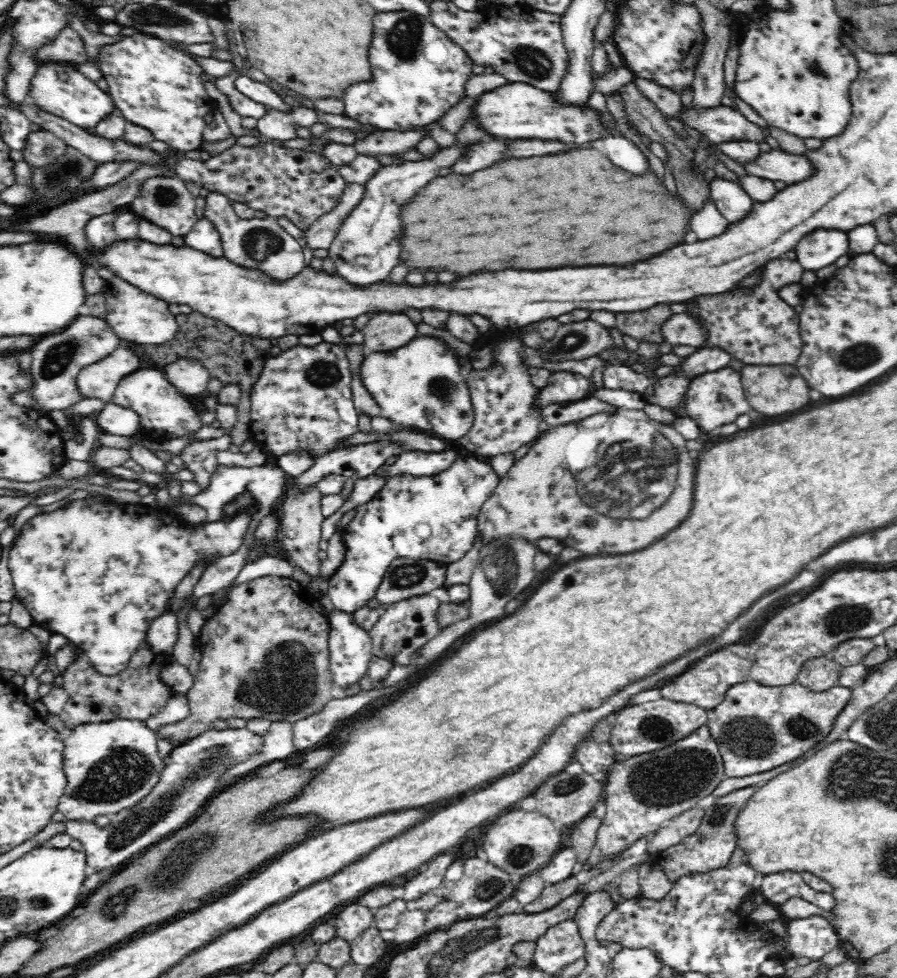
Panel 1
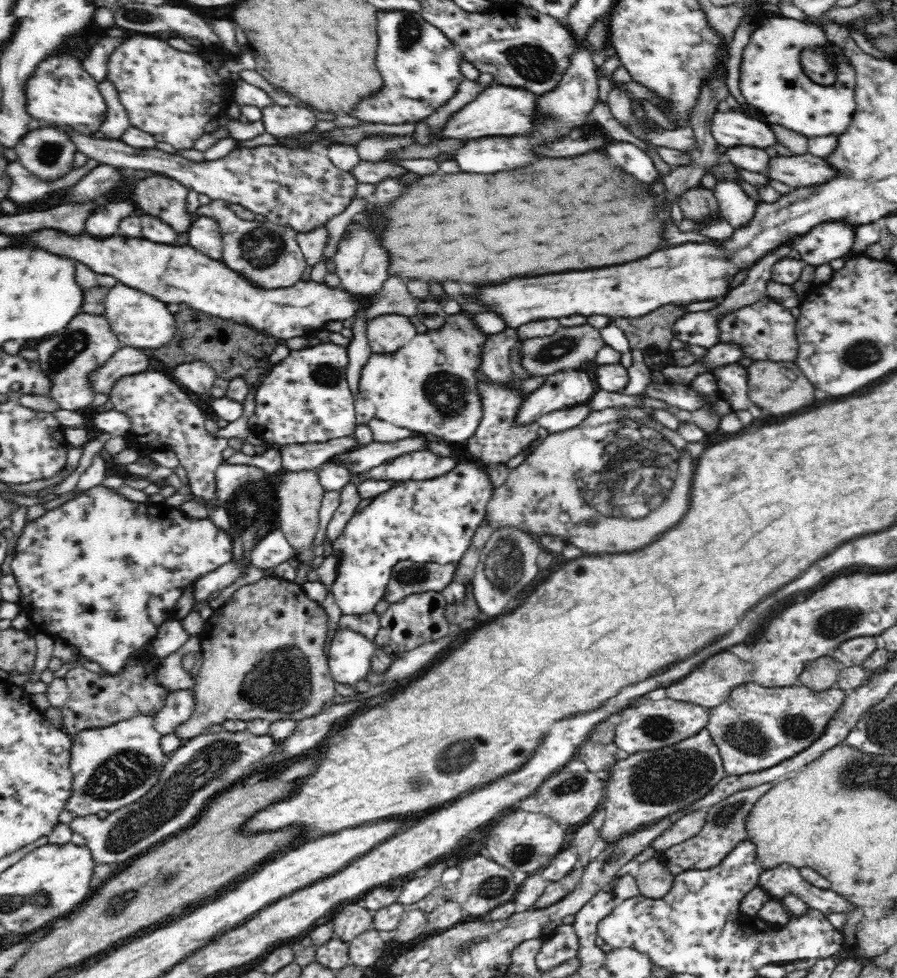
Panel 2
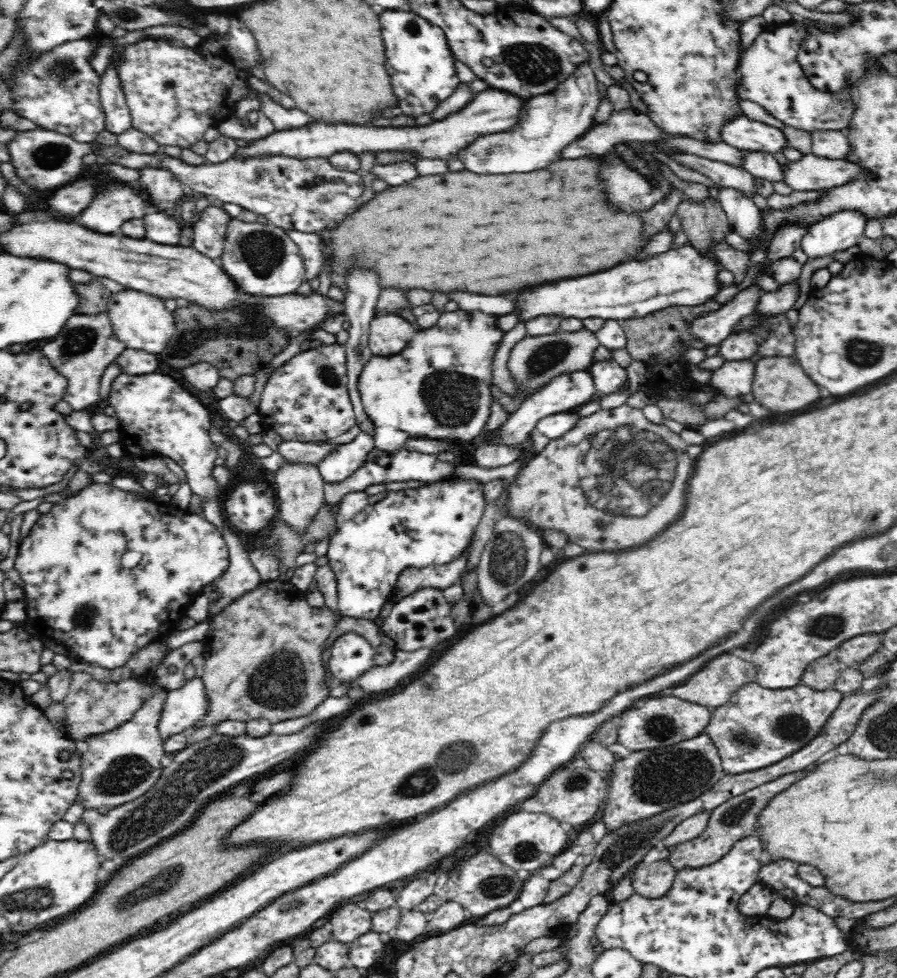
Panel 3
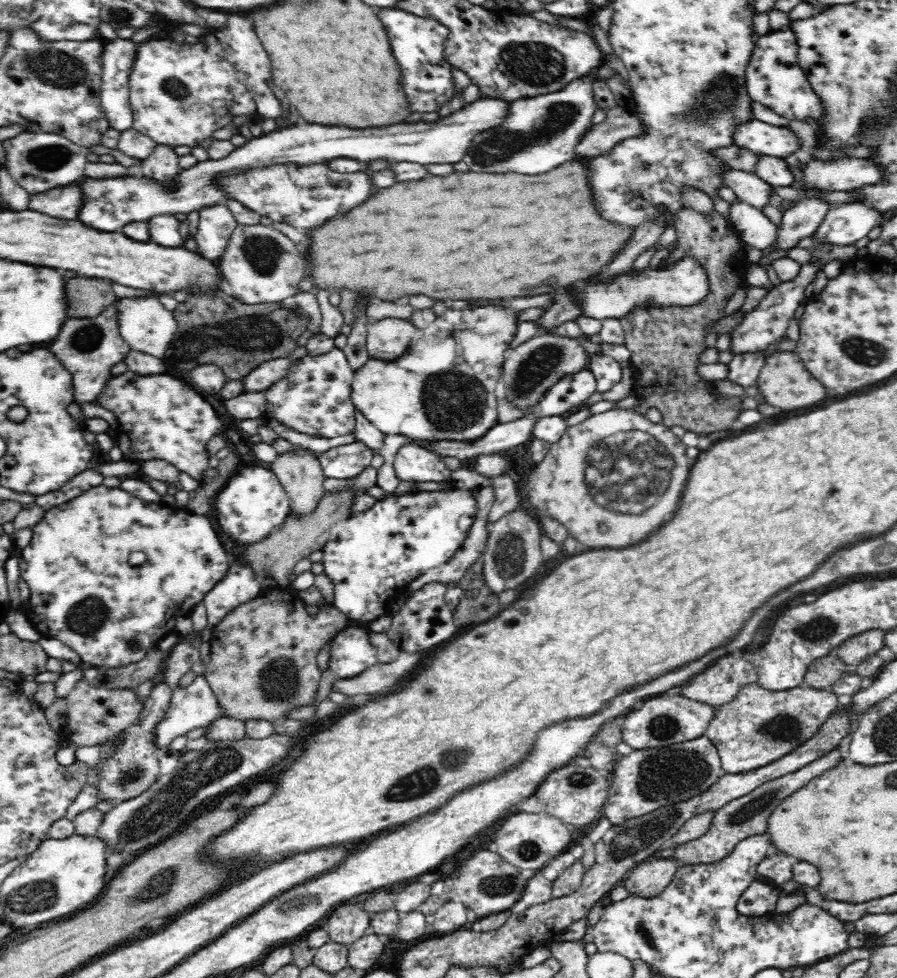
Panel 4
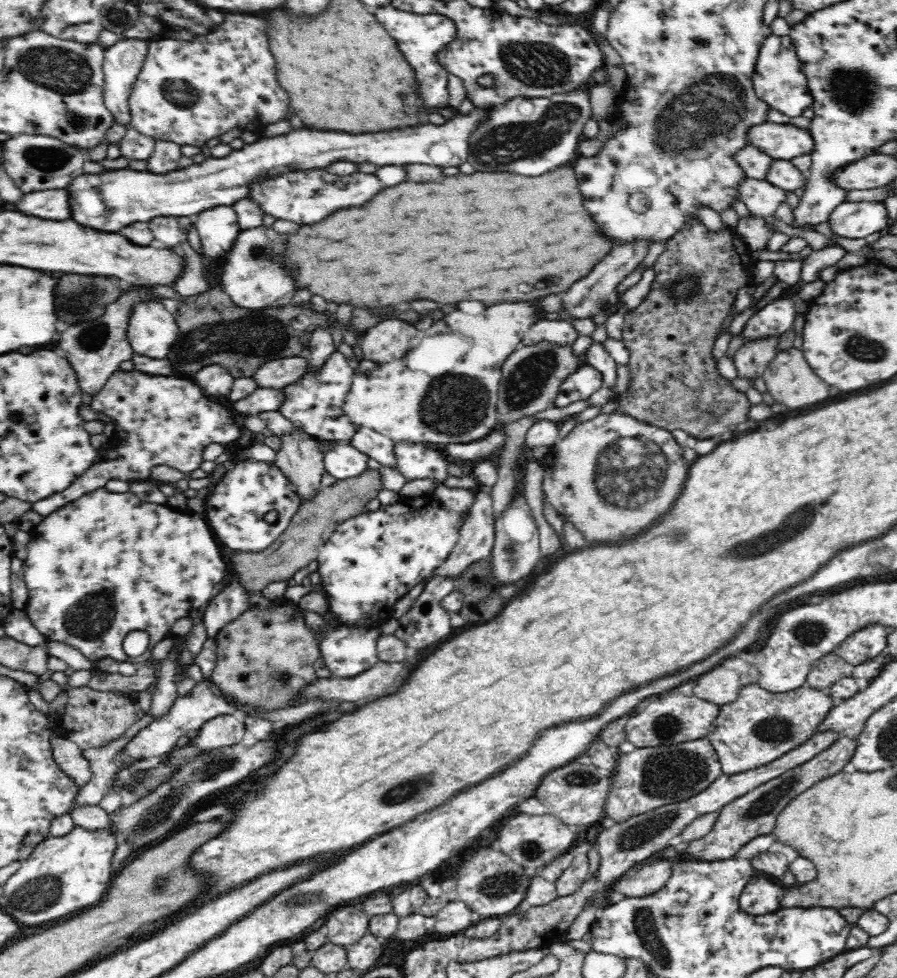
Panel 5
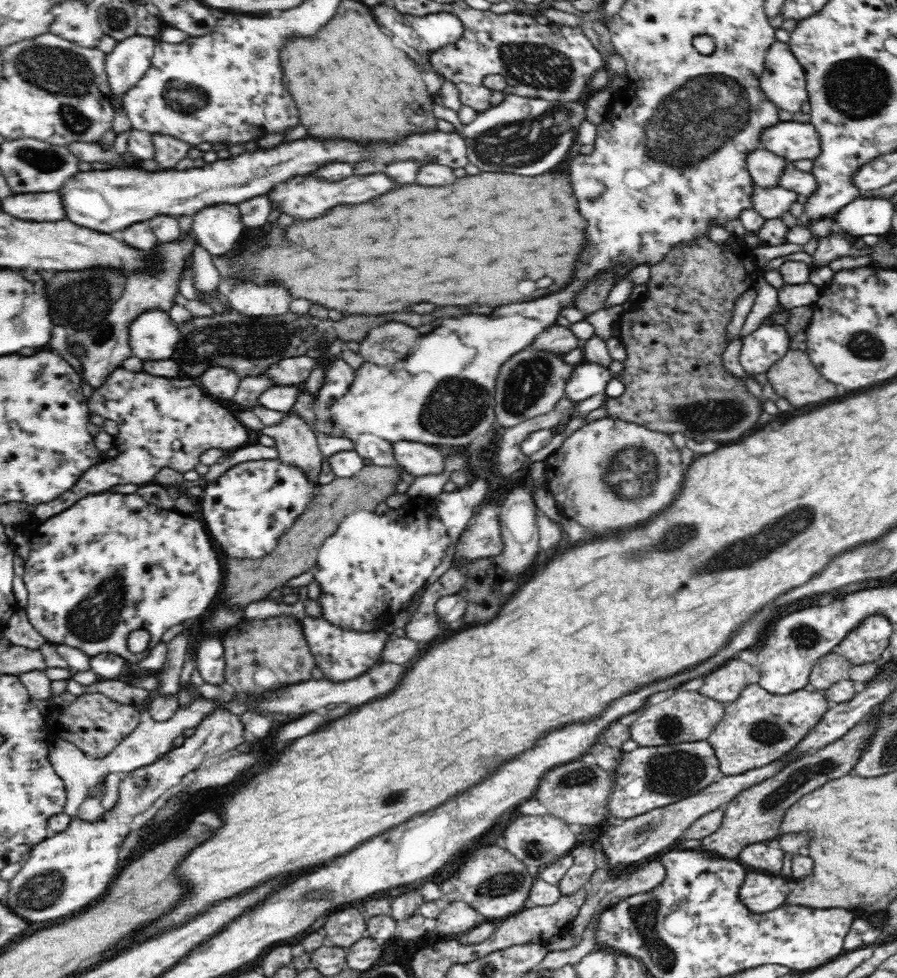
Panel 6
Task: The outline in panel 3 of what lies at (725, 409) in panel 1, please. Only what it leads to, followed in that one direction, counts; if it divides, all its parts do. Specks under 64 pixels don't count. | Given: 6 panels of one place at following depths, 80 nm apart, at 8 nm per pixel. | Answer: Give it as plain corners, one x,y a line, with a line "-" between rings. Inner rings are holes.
751,359
730,360
712,372
707,385
718,396
746,396
750,394
752,380
754,380
754,365

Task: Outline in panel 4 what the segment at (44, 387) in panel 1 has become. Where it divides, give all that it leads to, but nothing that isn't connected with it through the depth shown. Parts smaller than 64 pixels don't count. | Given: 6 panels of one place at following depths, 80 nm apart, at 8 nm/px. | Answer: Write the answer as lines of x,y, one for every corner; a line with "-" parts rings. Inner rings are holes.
111,305
96,317
70,317
48,346
48,351
70,373
73,402
78,406
97,400
111,376
111,369
122,361
130,350
119,335
117,326
115,309

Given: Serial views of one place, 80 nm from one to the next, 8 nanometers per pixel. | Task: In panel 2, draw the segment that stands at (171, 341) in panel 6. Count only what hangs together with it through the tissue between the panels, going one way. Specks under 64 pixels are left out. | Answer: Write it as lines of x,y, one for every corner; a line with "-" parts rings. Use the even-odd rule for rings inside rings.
118,281
110,290
107,290
103,316
108,320
112,332
124,347
160,348
168,344
177,331
175,316
168,311
168,306
164,302

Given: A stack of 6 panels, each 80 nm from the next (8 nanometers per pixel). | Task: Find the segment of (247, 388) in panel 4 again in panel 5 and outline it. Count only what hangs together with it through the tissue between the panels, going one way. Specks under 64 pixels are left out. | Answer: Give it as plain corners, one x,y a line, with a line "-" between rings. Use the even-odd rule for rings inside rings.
300,356
270,359
254,372
254,385
260,388
279,389
302,378
308,362

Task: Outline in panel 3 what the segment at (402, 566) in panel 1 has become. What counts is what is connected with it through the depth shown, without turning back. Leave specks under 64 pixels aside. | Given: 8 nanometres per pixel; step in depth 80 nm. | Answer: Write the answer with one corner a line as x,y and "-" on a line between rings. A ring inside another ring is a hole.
468,550
448,564
426,565
422,568
417,566
405,566
396,577
396,582
391,591
391,598
394,603
401,598
422,590
422,588
438,588
444,590
456,582
462,580
461,576
465,570

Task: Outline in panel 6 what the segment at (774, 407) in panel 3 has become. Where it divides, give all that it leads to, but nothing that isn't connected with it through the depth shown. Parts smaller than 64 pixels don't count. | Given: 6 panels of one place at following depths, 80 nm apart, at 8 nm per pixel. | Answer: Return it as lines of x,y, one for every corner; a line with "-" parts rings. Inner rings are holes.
788,348
766,372
772,390
790,406
816,404
836,396
834,384
822,380
810,362
805,351

